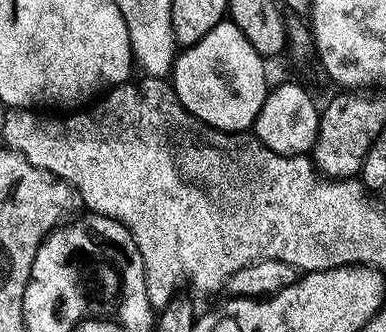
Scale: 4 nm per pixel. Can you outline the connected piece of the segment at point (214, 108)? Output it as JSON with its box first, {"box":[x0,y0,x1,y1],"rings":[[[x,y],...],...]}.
{"box":[171,19,267,134],"rings":[[[226,19],[203,35],[203,39],[182,49],[185,50],[176,54],[173,63],[171,84],[183,108],[223,132],[240,134],[248,130],[256,122],[267,96],[266,62],[247,43],[243,31]]]}

